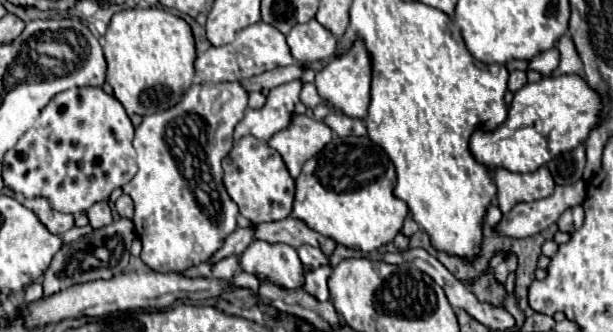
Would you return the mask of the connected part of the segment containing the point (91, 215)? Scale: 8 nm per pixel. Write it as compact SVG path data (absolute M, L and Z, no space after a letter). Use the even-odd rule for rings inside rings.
M107 200L93 204L89 210L85 210L85 214L87 214L89 224L91 224L93 228L101 228L101 226L107 226L107 224L113 222L113 212L111 212Z

